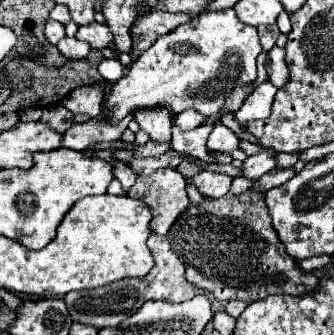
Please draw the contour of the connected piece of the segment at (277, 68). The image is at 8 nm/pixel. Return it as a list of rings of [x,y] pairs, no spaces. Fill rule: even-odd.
[[[275,45],[269,51],[269,57],[267,57],[267,65],[265,67],[267,67],[267,73],[269,73],[269,81],[273,85],[281,87],[287,81],[287,75],[289,75],[287,65],[285,65],[285,49],[281,49],[281,47]]]

